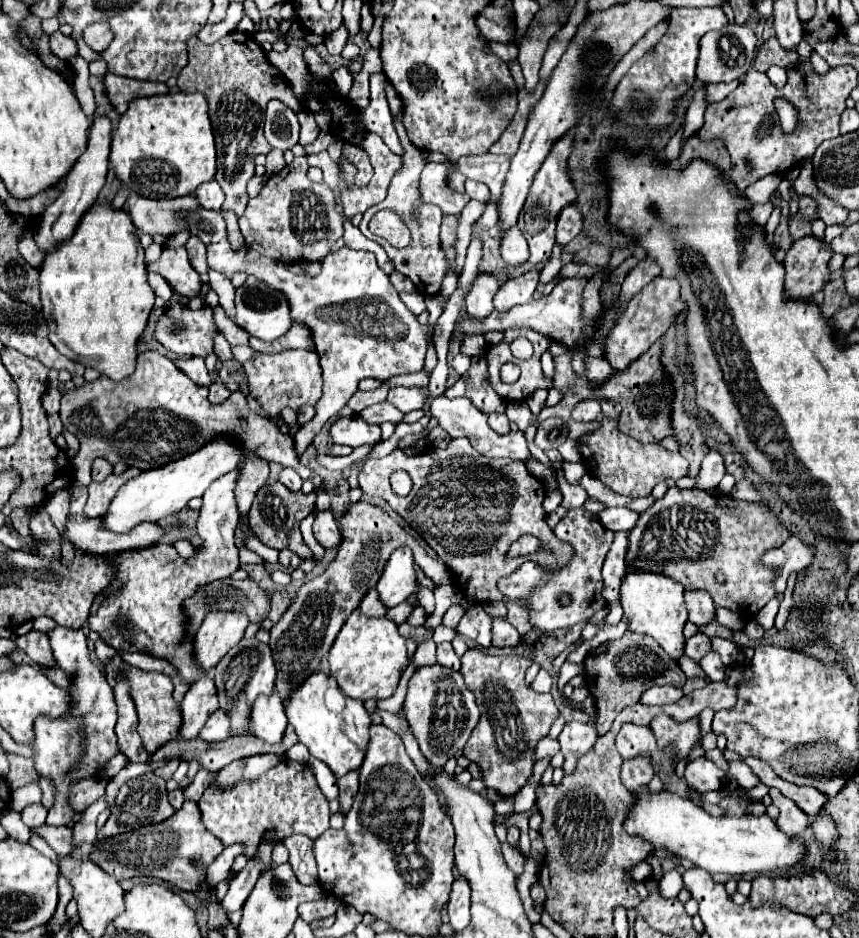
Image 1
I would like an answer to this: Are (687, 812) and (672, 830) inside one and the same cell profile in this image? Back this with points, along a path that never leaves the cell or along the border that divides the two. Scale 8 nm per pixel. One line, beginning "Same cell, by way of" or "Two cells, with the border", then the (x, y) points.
Same cell, by way of (675, 816)

